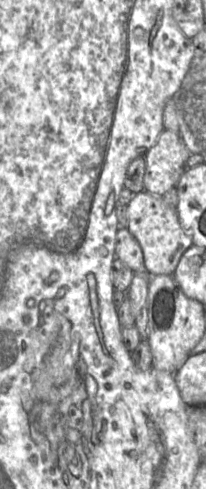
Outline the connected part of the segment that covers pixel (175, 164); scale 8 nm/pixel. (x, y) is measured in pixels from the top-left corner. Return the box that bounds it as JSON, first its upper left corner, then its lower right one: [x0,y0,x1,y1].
[144,130,190,196]

